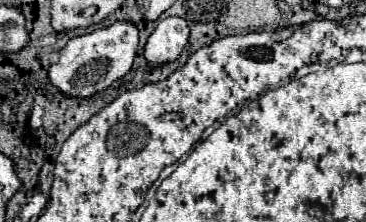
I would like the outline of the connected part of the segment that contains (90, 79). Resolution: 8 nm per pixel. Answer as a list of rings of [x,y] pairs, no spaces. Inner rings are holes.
[[[115,21],[109,27],[95,29],[81,37],[69,39],[61,49],[61,57],[49,67],[49,79],[67,97],[91,97],[97,91],[107,89],[115,79],[129,73],[139,45],[139,29],[133,21]]]

